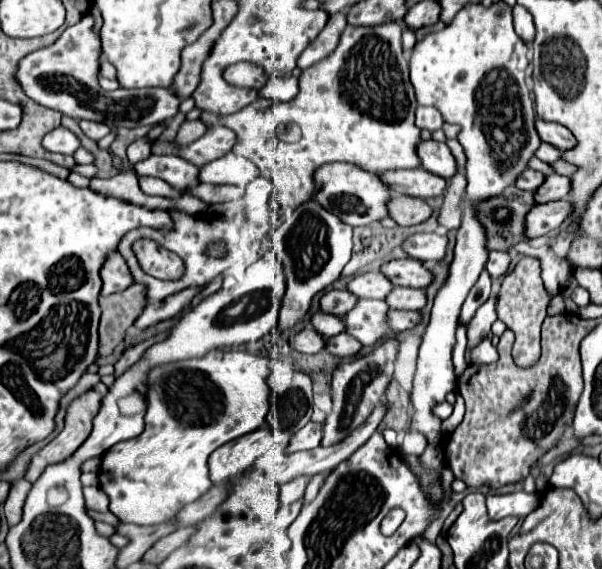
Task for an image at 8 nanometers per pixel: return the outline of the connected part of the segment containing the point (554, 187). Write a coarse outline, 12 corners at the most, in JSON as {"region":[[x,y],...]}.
{"region":[[546,176],[534,192],[540,204],[568,200],[572,182],[568,176]]}

